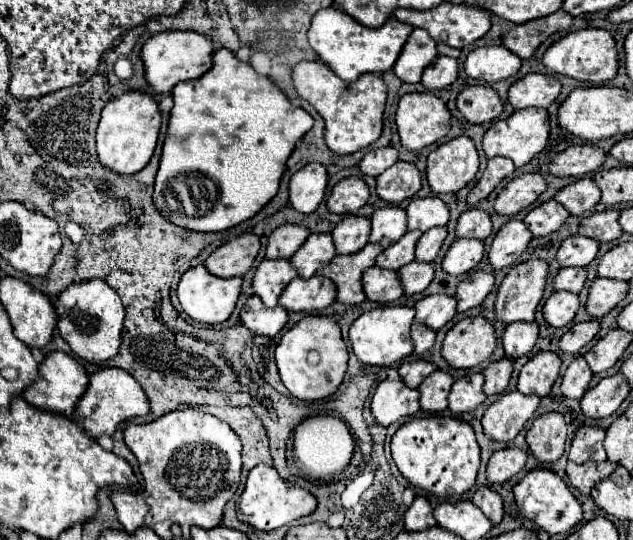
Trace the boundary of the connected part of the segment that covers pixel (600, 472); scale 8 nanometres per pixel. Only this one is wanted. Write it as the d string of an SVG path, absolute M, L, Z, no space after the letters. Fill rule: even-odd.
M608 459L602 461L602 463L594 463L594 461L586 461L582 465L574 463L574 461L568 461L566 465L566 475L570 479L570 483L584 495L590 495L592 491L592 485L610 477L610 473L614 471L614 463L610 463Z

